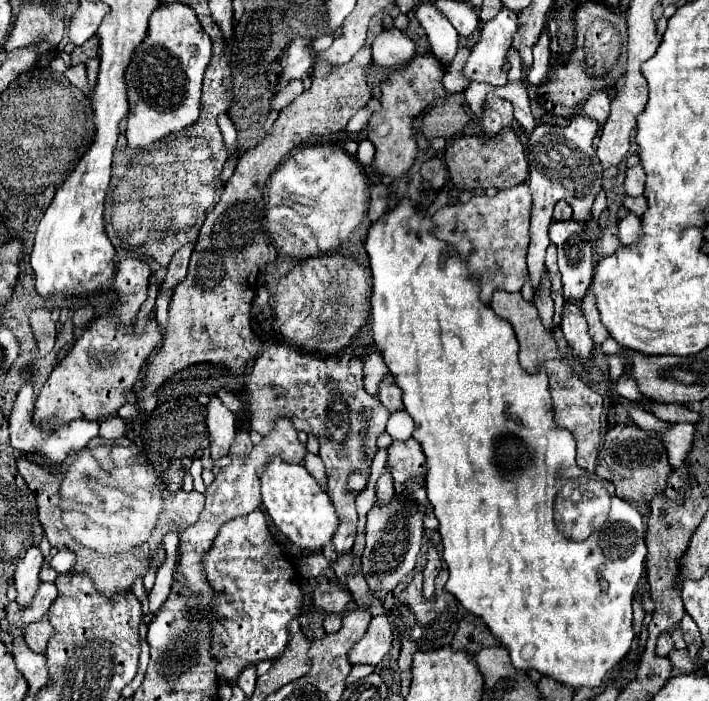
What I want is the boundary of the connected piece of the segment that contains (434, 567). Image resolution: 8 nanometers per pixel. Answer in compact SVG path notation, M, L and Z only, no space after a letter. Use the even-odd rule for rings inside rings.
M429 540L427 542L427 564L425 564L425 570L423 570L423 596L425 598L433 596L433 580L439 574L439 570L441 570L439 552L437 552L435 544Z

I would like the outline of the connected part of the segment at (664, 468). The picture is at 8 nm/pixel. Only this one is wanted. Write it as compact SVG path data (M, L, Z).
M615 426L607 432L603 448L597 460L597 476L613 482L617 496L623 500L635 500L641 504L649 504L657 492L665 488L671 466L665 456L665 446L653 432L641 430L633 426Z

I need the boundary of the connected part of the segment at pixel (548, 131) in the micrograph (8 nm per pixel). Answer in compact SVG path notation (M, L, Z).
M583 106L577 108L577 114L571 118L569 126L559 128L551 124L539 124L527 140L527 160L529 160L529 184L533 192L533 220L531 220L531 244L527 250L527 270L531 286L537 290L547 272L545 268L545 250L549 246L547 228L551 224L553 206L559 200L569 202L573 208L573 220L583 222L589 214L595 196L601 190L603 168L593 150L593 138L597 136L597 120L581 114Z

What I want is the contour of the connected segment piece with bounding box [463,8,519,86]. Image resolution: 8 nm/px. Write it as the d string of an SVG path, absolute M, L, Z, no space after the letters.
M507 8L485 22L481 40L473 46L463 66L463 76L469 82L485 82L493 86L503 86L507 82L503 62L507 62L507 50L511 48L511 38L517 32L517 26L517 12L509 12Z

